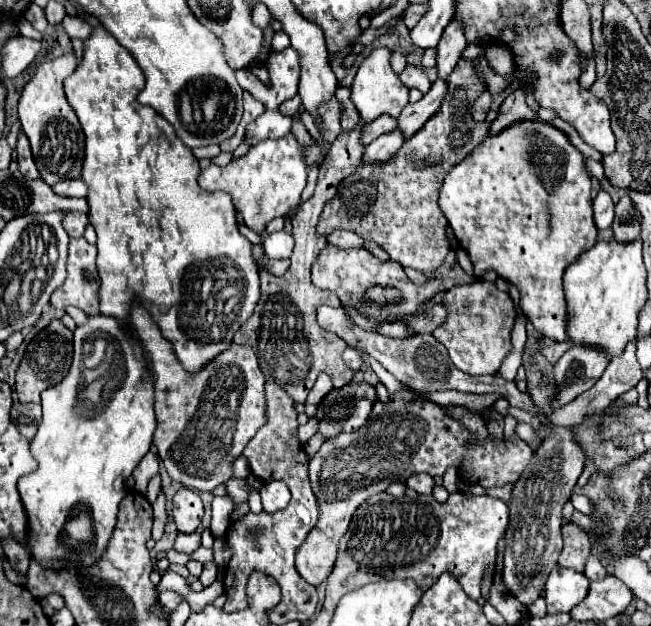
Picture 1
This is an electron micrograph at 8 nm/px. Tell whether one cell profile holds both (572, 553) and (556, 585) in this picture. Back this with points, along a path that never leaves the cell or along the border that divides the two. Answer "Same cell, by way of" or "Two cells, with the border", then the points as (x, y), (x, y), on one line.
Two cells, with the border (557, 565), (567, 567), (571, 570), (576, 570), (577, 572), (584, 573)

